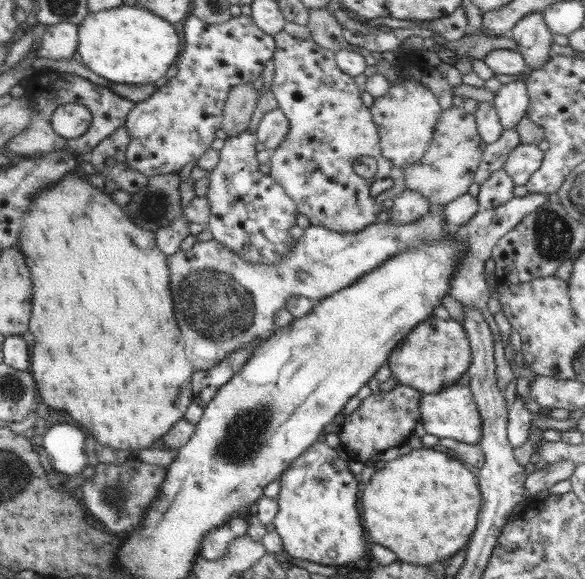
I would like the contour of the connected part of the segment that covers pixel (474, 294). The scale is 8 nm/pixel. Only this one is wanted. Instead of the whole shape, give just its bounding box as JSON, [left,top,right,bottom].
[449,194,549,392]

